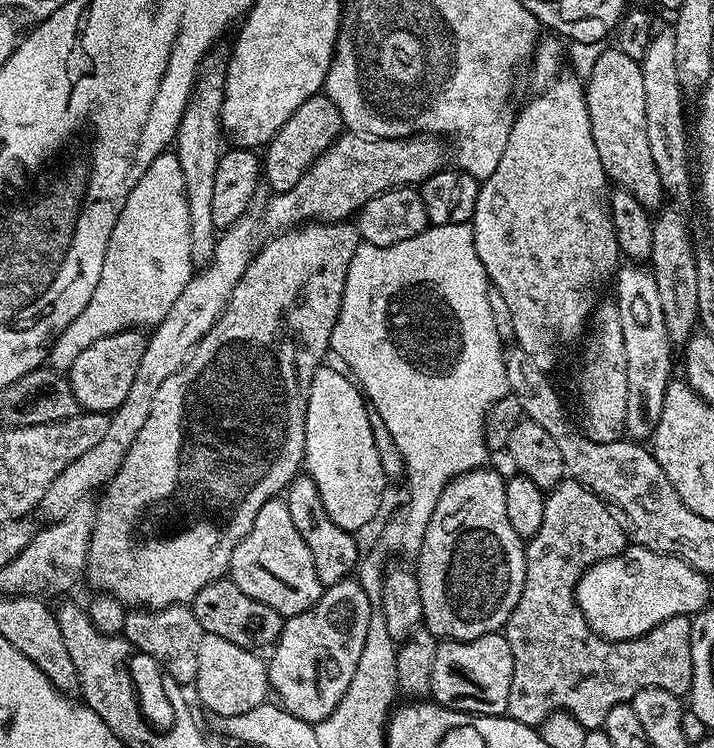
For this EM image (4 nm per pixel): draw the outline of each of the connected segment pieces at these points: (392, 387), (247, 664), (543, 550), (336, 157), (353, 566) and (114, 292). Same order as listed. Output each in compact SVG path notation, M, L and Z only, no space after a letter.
M471 223L433 224L416 237L406 238L405 241L390 246L376 246L364 242L357 248L350 262L350 270L346 274L346 286L342 294L340 317L336 319L332 331L330 348L333 353L337 352L340 355L339 363L350 373L351 379L358 385L370 407L378 410L382 422L386 422L386 430L390 430L390 438L394 438L395 445L402 452L404 480L406 485L408 484L408 501L385 522L384 529L380 532L380 548L384 552L397 552L398 555L408 558L415 557L422 546L422 538L426 534L430 514L434 514L434 506L438 506L438 498L444 487L466 472L475 472L476 469L485 467L487 460L484 459L490 456L484 440L484 420L490 408L509 391L504 362L505 349L502 347L497 327L494 326L493 311L490 310L487 297L488 286L488 275L478 258L478 250L474 250L474 230Z
M204 635L202 646L198 649L198 674L194 691L197 698L209 708L209 713L217 716L243 714L269 699L268 665L256 656L259 655L253 649L234 646L234 642L226 642L226 638Z
M565 478L560 481L545 495L544 509L542 510L542 526L538 534L534 534L532 539L527 541L524 549L524 585L522 594L518 598L518 606L510 614L508 623L504 625L502 634L510 642L510 654L514 654L514 678L510 678L510 702L508 703L507 715L513 720L539 726L543 724L550 714L555 712L568 712L578 721L583 728L596 730L603 725L606 714L614 710L614 706L626 704L632 701L634 696L640 690L646 690L647 687L657 687L661 690L668 690L679 698L684 698L692 691L692 655L690 654L690 642L692 641L692 622L687 616L675 616L658 626L654 626L645 636L639 636L633 640L608 640L604 636L598 635L586 622L582 610L576 605L576 587L582 578L582 574L588 569L594 567L598 562L614 558L618 553L624 551L626 547L626 533L623 524L616 519L616 513L595 496L586 486L582 486L576 480Z
M343 131L339 138L319 156L310 170L298 178L298 186L275 193L264 208L264 220L272 230L287 230L309 222L344 222L351 214L359 213L368 200L392 188L419 186L426 178L445 167L443 139L434 136L410 136L406 140L387 140L377 136L360 136L356 132Z
M297 474L288 483L286 499L290 519L294 521L298 534L302 534L306 546L310 548L310 555L314 558L314 570L318 572L320 583L327 586L351 577L357 571L358 561L362 556L362 551L360 552L359 546L356 545L357 537L328 517L326 508L322 506L318 488L314 486L314 480L306 474Z
M165 150L138 178L138 186L130 190L126 198L126 206L122 206L122 214L118 214L118 222L114 222L114 230L110 234L110 242L106 246L106 258L102 262L102 278L98 278L98 286L94 286L94 294L90 294L90 302L86 302L86 310L66 326L66 330L55 340L50 349L50 364L57 372L67 373L69 366L86 350L86 346L94 346L98 338L106 338L110 334L124 332L127 328L144 330L155 326L166 318L166 310L174 306L178 294L186 290L186 282L194 274L190 258L190 206L186 198L186 178L176 157L175 151Z

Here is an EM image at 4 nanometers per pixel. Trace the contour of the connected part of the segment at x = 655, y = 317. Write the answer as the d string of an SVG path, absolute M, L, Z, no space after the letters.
M628 262L617 271L614 277L616 293L614 299L618 314L622 314L622 339L626 342L626 426L627 435L637 442L647 441L653 434L662 414L662 402L668 389L669 380L673 379L672 351L674 345L668 337L665 315L662 314L661 301L655 278L647 267L636 262Z

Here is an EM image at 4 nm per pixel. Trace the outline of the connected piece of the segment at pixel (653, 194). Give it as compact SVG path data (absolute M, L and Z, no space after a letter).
M611 46L593 62L588 80L586 76L584 97L590 114L594 146L598 146L598 158L602 158L609 181L634 194L644 208L656 210L665 203L666 193L659 181L653 155L650 154L649 139L646 138L646 93L642 80L641 61L630 58L620 47Z

